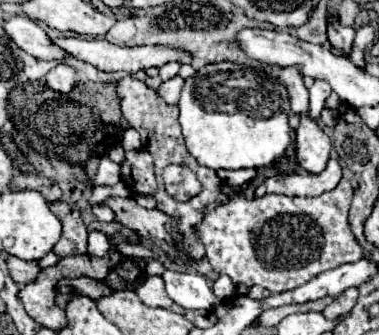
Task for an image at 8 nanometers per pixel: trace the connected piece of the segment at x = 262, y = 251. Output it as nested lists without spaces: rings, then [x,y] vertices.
[[[346,179],[318,197],[264,195],[246,199],[242,193],[234,193],[226,203],[206,211],[196,231],[216,273],[228,275],[234,285],[242,283],[248,289],[260,285],[272,293],[284,293],[308,283],[324,269],[362,259],[362,249],[348,225],[352,195],[354,189]]]

